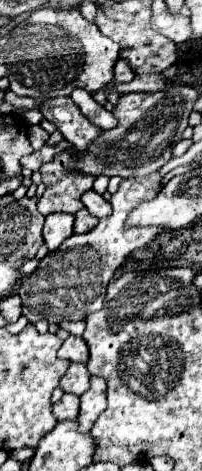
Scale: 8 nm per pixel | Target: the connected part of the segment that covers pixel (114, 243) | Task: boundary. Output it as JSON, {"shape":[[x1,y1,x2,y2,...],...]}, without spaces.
{"shape":[[159,172,145,178,123,180,117,194,113,194,109,200,113,206,113,214,109,218,101,218,99,224,87,234,73,234,71,238,67,238,59,250,47,254,47,258,39,262,33,274,21,280,17,294,21,298,21,314,29,320,29,324,37,324,39,320,47,320,49,324,61,324,63,320,75,322,101,308,107,294,107,284,117,268,133,250,143,248,159,234,159,228,125,230,125,220,129,212,141,202,155,198,161,190,159,184]]}

